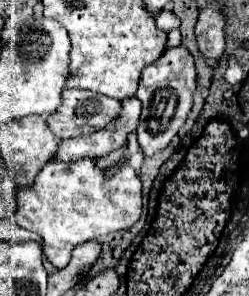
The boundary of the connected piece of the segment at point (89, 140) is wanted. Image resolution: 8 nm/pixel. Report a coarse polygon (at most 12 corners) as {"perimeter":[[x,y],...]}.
{"perimeter":[[136,97],[102,131],[64,139],[58,161],[104,157],[122,147],[140,117]]}

